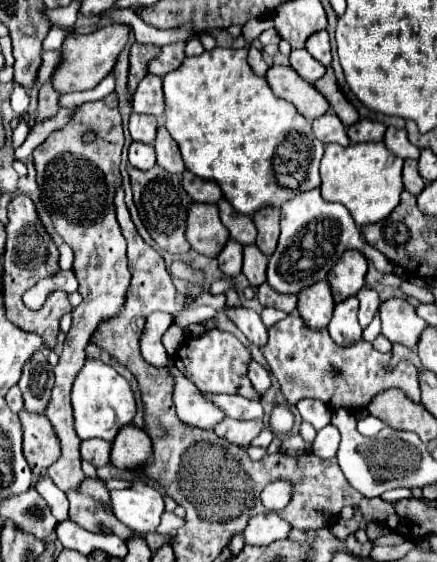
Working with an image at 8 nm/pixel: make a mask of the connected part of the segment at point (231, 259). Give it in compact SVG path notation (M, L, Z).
M228 240L224 250L218 254L218 262L220 270L228 278L236 278L238 274L242 274L242 246L236 240Z

